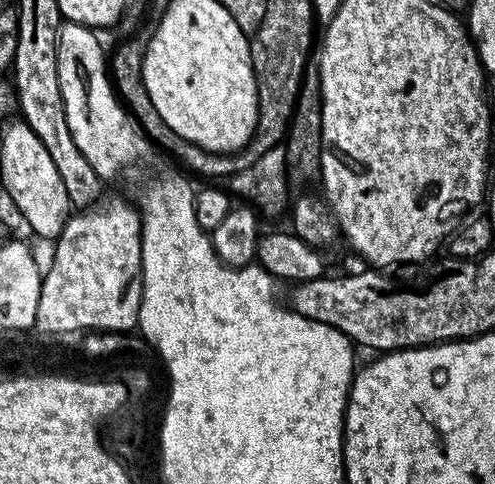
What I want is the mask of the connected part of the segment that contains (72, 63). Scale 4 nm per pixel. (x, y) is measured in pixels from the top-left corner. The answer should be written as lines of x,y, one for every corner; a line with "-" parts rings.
78,24
62,27
59,76
63,79
63,99
69,132
73,132
77,148
85,152
85,160
93,164
100,178
110,180
122,170
137,165
146,156
149,142
116,95
109,77
109,66
105,61
105,47
97,42
94,29

